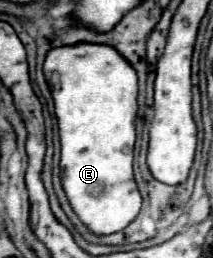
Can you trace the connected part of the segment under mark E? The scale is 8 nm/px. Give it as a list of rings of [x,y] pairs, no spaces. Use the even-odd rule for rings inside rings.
[[[91,43],[51,49],[43,71],[55,103],[61,139],[61,183],[69,205],[91,233],[117,233],[141,209],[141,195],[133,181],[137,73],[113,47]]]

